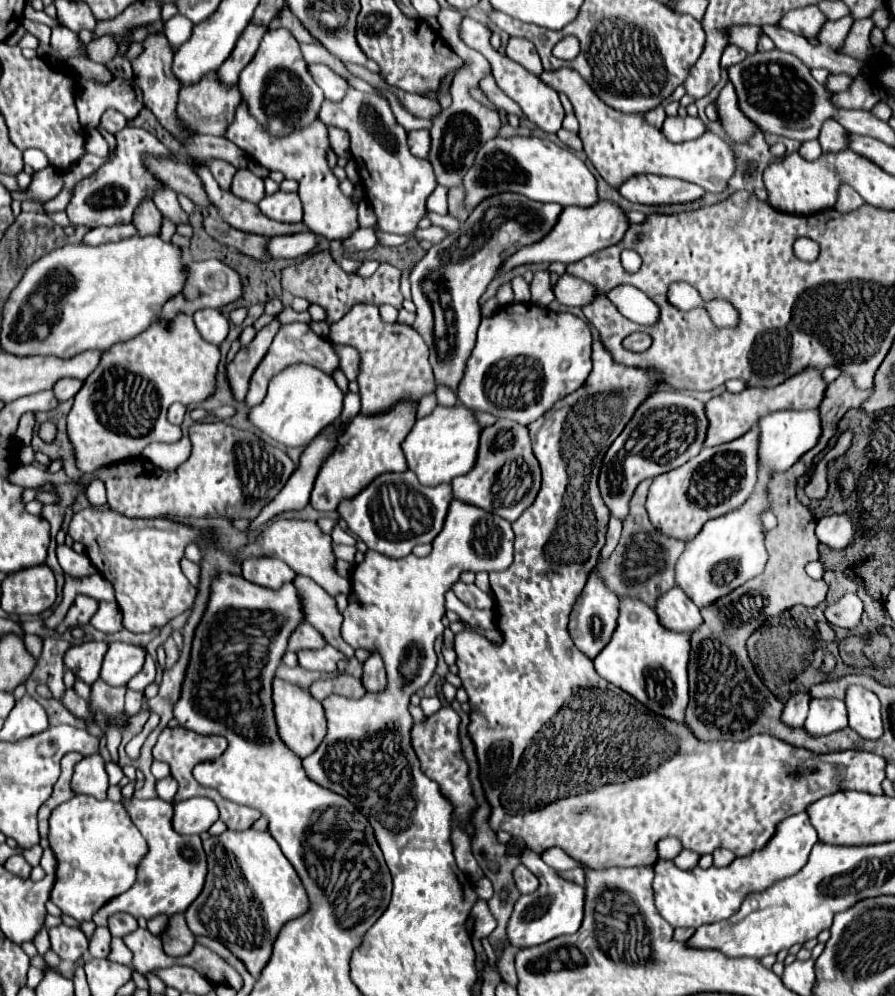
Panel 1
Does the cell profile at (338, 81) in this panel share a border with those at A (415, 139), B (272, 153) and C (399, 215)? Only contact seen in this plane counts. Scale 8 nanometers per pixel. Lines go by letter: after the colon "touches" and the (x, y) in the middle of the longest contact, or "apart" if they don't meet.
A: apart
B: apart
C: touches (341, 100)

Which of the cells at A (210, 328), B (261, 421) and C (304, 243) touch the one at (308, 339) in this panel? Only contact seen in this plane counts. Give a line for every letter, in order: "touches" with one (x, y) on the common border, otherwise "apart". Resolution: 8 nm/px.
A: apart
B: touches (285, 368)
C: apart

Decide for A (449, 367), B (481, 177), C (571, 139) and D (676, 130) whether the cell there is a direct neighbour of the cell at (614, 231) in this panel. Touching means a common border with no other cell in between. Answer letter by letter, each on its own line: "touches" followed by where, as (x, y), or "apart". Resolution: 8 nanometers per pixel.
A: touches (533, 242)
B: touches (581, 206)
C: apart
D: apart

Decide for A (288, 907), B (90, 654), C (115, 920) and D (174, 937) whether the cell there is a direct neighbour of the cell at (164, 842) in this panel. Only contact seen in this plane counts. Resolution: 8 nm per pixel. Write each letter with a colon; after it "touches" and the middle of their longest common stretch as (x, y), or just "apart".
A: touches (204, 879)
B: apart
C: touches (120, 912)
D: touches (176, 912)

